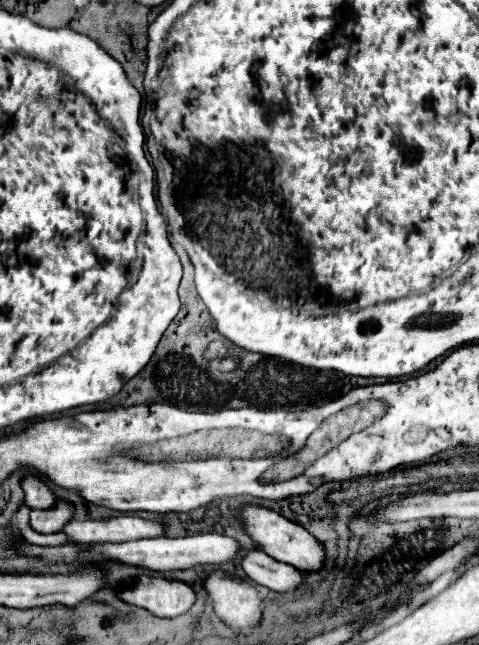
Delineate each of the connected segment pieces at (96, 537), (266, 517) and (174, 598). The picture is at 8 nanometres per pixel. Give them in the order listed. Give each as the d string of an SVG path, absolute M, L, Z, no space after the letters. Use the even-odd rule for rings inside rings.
M113 516L107 520L71 520L63 532L71 542L129 542L151 536L163 536L165 526L155 520L143 520L139 516Z
M243 506L241 518L243 518L247 534L271 558L275 558L279 562L285 562L285 564L291 564L291 566L295 566L301 572L319 572L325 566L325 558L327 558L325 546L315 536L311 536L303 526L283 518L275 510L261 508L261 506Z
M139 576L133 586L119 592L119 598L149 610L159 618L177 618L195 604L197 592L181 580Z

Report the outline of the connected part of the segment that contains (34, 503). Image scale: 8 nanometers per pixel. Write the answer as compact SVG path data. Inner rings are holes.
M35 474L25 476L21 488L25 492L25 504L29 508L51 508L55 504L55 496L47 488L47 484Z

